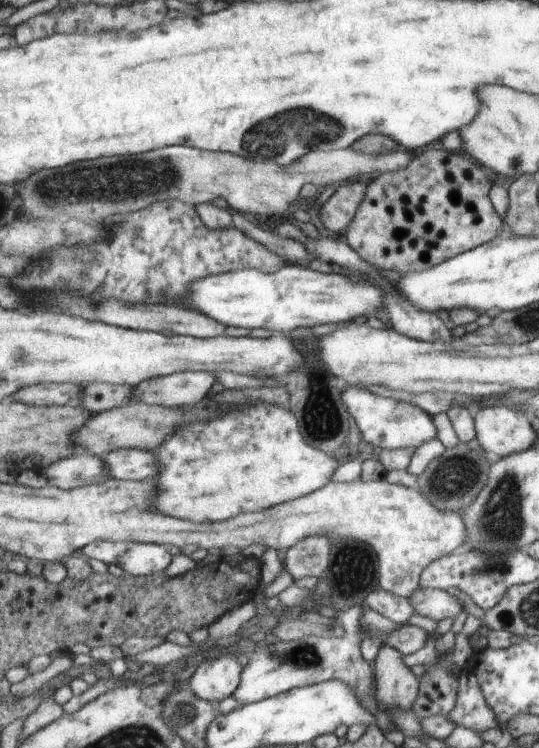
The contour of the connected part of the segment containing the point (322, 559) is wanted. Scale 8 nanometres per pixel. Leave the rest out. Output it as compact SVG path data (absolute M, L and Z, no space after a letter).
M315 534L285 550L284 569L292 580L321 576L321 572L327 568L330 542L327 536Z

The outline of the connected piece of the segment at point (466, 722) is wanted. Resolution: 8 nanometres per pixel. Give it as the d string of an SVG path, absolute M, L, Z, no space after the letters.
M466 667L459 672L455 706L446 716L449 722L455 724L455 727L463 726L475 732L499 727L491 708L484 700L484 692L477 676L469 674Z

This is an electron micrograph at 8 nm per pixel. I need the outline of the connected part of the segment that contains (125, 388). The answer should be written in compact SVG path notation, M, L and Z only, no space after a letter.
M106 382L82 384L81 405L93 413L100 413L114 408L121 408L134 400L135 386L131 384L115 385Z

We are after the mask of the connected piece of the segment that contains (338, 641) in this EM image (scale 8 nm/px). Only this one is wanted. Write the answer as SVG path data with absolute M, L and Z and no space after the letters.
M351 606L345 612L339 612L338 618L341 623L343 637L318 637L307 635L294 641L279 641L278 639L268 646L259 644L251 653L249 662L242 670L242 683L233 694L235 700L243 706L253 704L287 692L294 688L313 686L329 680L339 680L355 690L357 700L363 708L367 708L372 715L377 712L376 686L372 663L362 657L362 650L359 644L364 640L359 630L359 612L362 606Z

